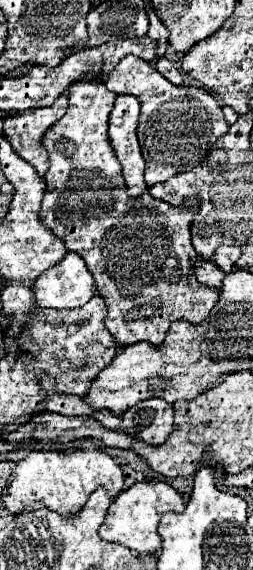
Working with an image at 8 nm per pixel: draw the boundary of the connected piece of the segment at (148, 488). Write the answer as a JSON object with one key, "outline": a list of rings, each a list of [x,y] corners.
{"outline":[[[162,480],[136,482],[132,488],[124,490],[116,498],[116,502],[108,508],[106,520],[100,526],[98,534],[100,534],[102,540],[122,544],[122,546],[126,546],[126,548],[130,548],[130,550],[134,550],[138,554],[156,554],[160,550],[160,544],[162,544],[162,538],[156,532],[162,514],[182,512],[184,508],[186,506],[184,506],[182,496],[170,484],[166,484]]]}

